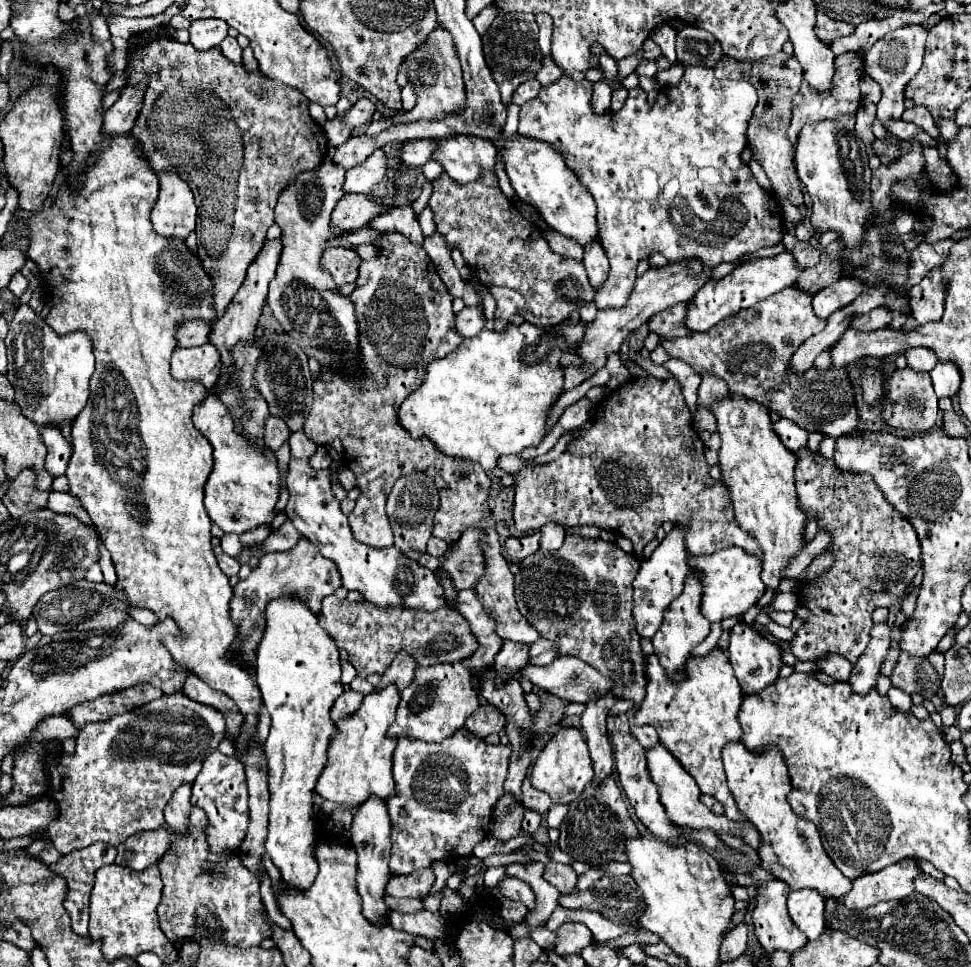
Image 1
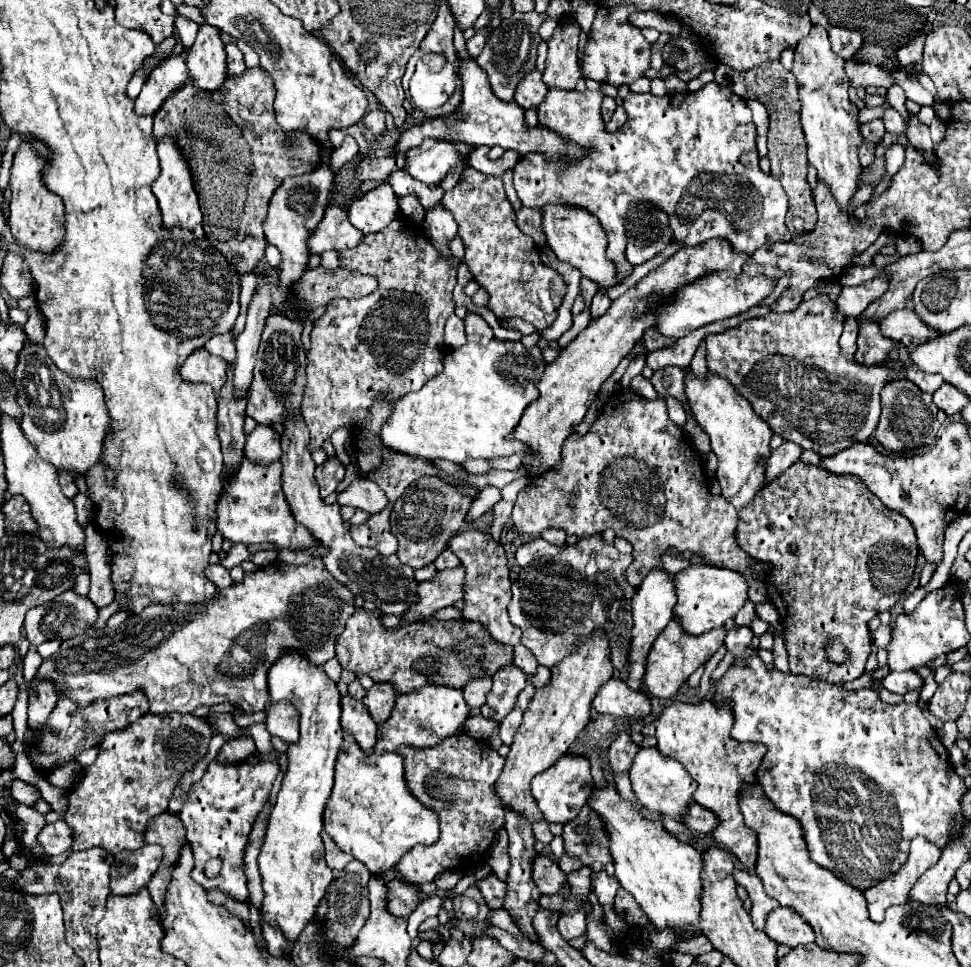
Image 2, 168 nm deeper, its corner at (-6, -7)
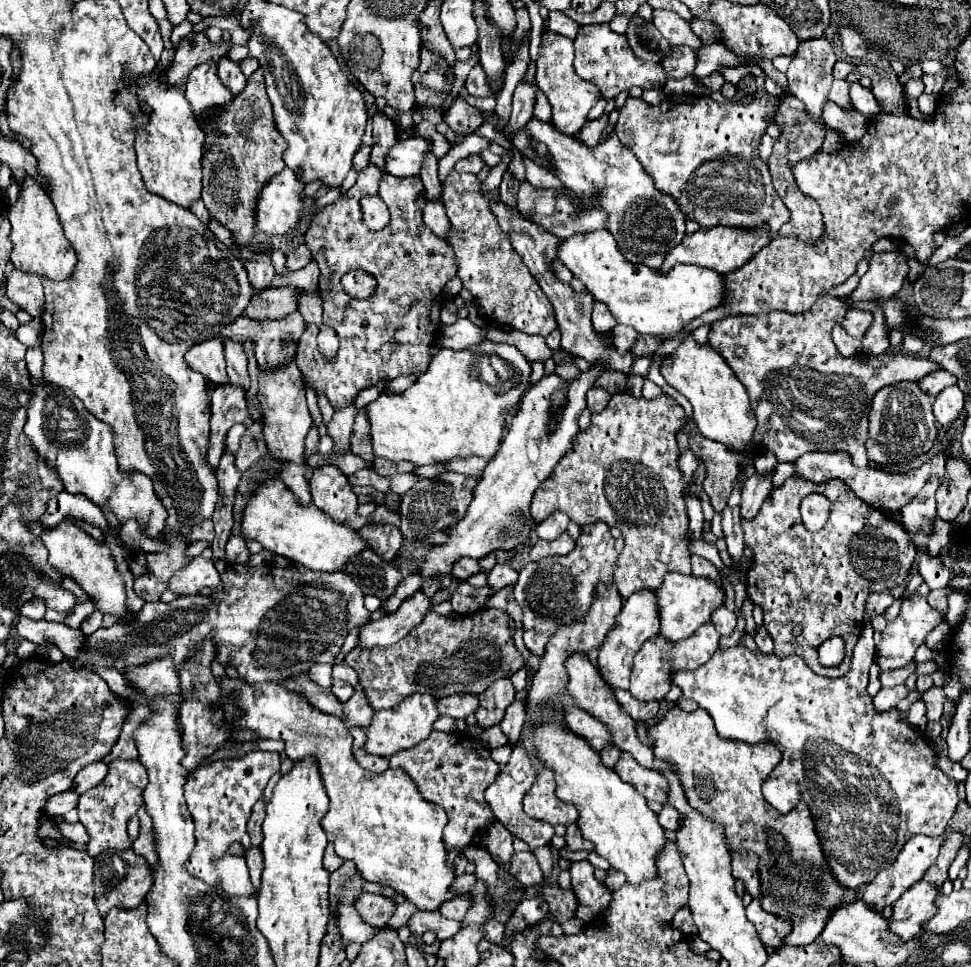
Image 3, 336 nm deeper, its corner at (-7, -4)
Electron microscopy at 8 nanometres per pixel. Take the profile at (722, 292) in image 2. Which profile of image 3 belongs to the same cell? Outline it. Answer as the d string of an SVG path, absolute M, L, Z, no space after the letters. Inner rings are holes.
M605 229L575 233L561 241L557 257L567 265L573 277L581 279L595 301L611 309L617 323L631 325L645 335L679 333L691 319L715 309L725 299L723 277L717 271L697 265L675 265L667 273L659 273L643 263L631 263L621 255L615 237Z

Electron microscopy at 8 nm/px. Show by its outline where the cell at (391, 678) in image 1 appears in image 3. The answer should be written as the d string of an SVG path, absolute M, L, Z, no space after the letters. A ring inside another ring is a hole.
M355 691L349 701L343 703L343 723L347 729L353 727L367 727L371 725L371 719L375 715L373 707L367 703L363 691Z

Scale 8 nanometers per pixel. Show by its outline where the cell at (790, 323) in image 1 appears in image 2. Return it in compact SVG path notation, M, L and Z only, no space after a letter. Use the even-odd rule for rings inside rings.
M816 296L798 304L796 310L782 314L770 312L768 316L770 318L746 320L740 328L730 328L720 334L706 334L704 346L708 370L730 380L730 384L752 404L754 412L770 424L774 434L796 442L804 450L832 456L852 442L870 440L880 416L880 390L894 378L892 370L884 366L864 368L840 354L838 338L846 318L836 312L834 302L828 296Z

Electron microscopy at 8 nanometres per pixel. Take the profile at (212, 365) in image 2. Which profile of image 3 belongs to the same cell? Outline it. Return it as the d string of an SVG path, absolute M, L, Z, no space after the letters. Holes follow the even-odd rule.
M207 339L207 341L201 341L201 343L193 345L185 353L185 361L189 363L191 369L201 373L205 379L209 379L217 385L227 383L221 339Z

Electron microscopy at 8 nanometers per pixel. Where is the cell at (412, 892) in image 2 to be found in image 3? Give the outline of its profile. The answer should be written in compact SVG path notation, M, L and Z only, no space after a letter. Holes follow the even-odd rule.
M363 893L359 897L359 901L355 901L355 909L359 909L359 915L371 927L383 927L389 921L389 917L393 915L395 903L383 895Z

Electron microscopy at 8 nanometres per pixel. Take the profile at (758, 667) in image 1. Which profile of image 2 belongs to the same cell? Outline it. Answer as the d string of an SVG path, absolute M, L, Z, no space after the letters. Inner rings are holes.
M738 626L734 630L730 630L724 638L726 642L726 648L734 654L734 656L740 656L748 650L750 642L752 642L752 630L746 628L746 626Z

